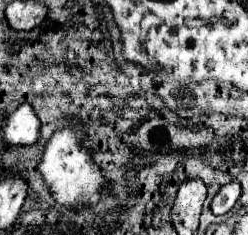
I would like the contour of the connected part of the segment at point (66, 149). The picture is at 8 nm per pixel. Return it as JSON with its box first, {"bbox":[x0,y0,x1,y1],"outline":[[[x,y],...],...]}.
{"bbox":[38,121,106,205],"outline":[[[70,121],[70,125],[62,131],[56,131],[44,149],[44,157],[38,163],[44,181],[50,185],[54,199],[64,205],[96,205],[100,201],[100,189],[106,183],[102,177],[102,169],[92,163],[90,153],[80,145],[80,121]]]}

